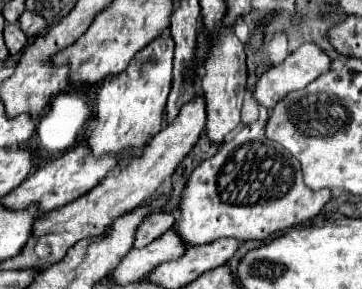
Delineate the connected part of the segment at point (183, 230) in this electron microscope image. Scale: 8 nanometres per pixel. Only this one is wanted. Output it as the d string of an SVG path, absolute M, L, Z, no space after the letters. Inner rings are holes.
M263 109L255 123L243 127L213 157L193 169L181 191L181 215L173 223L173 231L183 245L203 245L221 237L265 241L313 219L331 199L329 189L309 189L303 183L301 165L293 163L297 159L279 143L265 137L267 119L267 109Z

